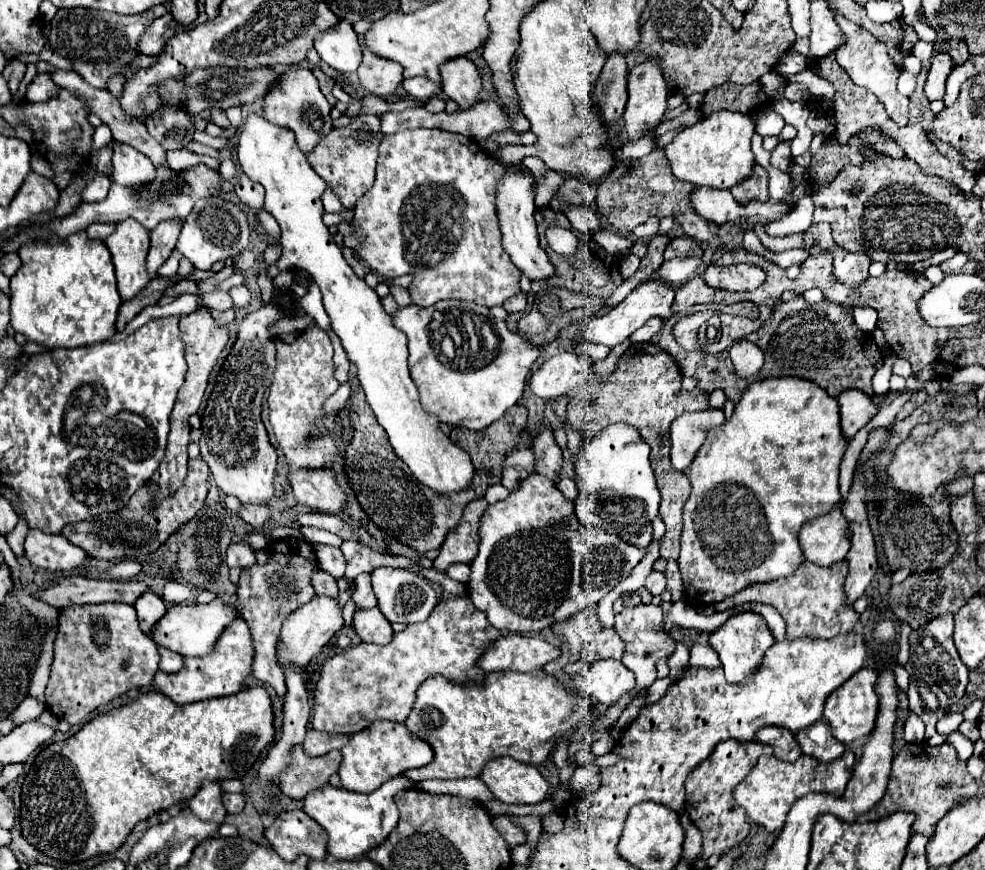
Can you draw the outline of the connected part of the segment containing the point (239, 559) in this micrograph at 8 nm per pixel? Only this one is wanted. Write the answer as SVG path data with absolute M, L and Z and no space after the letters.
M234 542L226 554L228 554L228 558L226 558L228 568L246 568L248 564L256 564L254 552L250 550L250 546L246 546L242 542Z

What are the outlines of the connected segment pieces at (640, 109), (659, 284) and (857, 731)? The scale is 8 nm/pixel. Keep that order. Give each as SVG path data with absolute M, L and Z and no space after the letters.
M650 58L628 72L628 104L624 112L624 130L628 140L636 140L644 136L644 130L650 130L658 126L664 118L666 112L666 100L668 100L668 88L666 88L666 78L660 70L660 58Z
M648 280L644 284L640 284L628 298L624 298L624 302L620 302L616 308L608 310L604 316L592 318L584 324L578 326L578 334L584 336L588 342L600 342L606 346L616 346L622 340L626 340L632 332L636 332L648 318L652 316L662 316L662 318L670 318L668 314L674 316L674 290L670 288L670 284L666 284L664 280Z
M862 668L860 672L856 672L852 678L848 678L840 688L836 688L828 698L826 698L826 706L824 706L824 716L830 724L832 736L836 740L840 740L842 744L852 742L856 738L864 738L870 736L874 726L876 726L876 716L878 716L878 694L876 694L876 680L878 680L878 672L872 668Z

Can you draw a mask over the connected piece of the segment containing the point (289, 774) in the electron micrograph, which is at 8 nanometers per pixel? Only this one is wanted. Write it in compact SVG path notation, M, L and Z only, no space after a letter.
M294 746L292 758L292 768L280 776L280 790L294 800L304 800L312 790L328 784L328 778L338 772L342 754L340 750L330 750L324 756L310 758L304 754L302 746Z

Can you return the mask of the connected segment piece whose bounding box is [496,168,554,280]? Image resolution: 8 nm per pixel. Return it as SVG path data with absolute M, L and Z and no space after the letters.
M508 168L504 178L500 180L496 204L498 204L498 218L500 218L500 230L502 230L502 246L510 254L516 268L526 274L530 280L544 280L554 274L552 264L546 256L546 252L538 246L538 232L536 232L536 220L534 220L534 194L532 194L532 182L534 178L530 174L518 174L516 170Z

